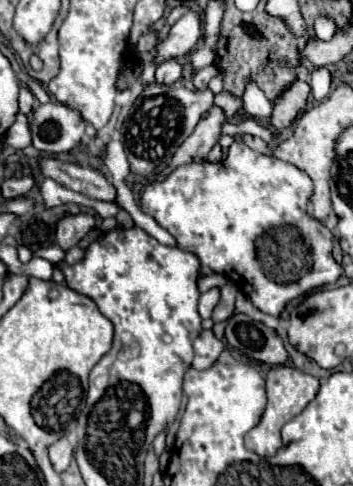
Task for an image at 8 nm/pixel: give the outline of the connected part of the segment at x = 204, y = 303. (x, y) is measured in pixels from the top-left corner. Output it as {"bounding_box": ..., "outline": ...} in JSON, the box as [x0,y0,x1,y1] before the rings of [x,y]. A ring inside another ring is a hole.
{"bounding_box":[199,288,219,318],"outline":[[[211,288],[209,292],[201,294],[201,298],[199,298],[199,314],[201,314],[203,318],[209,318],[211,310],[213,310],[213,306],[215,306],[217,302],[219,302],[219,290],[217,290],[217,288]]]}

